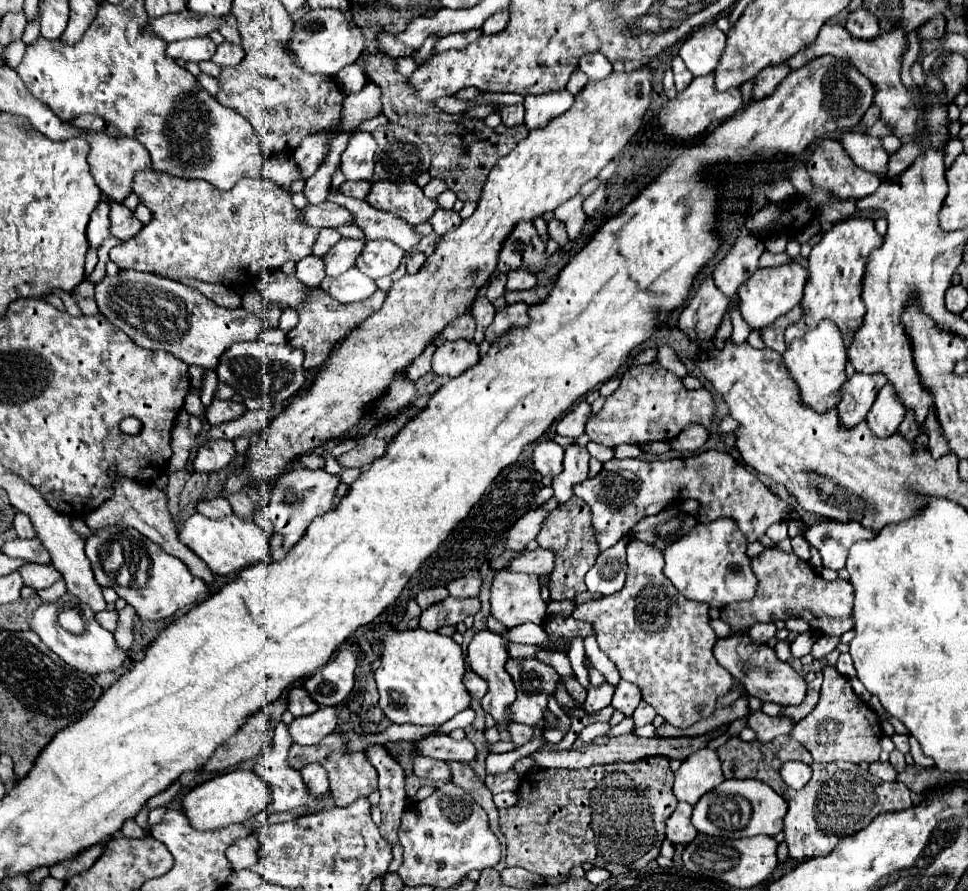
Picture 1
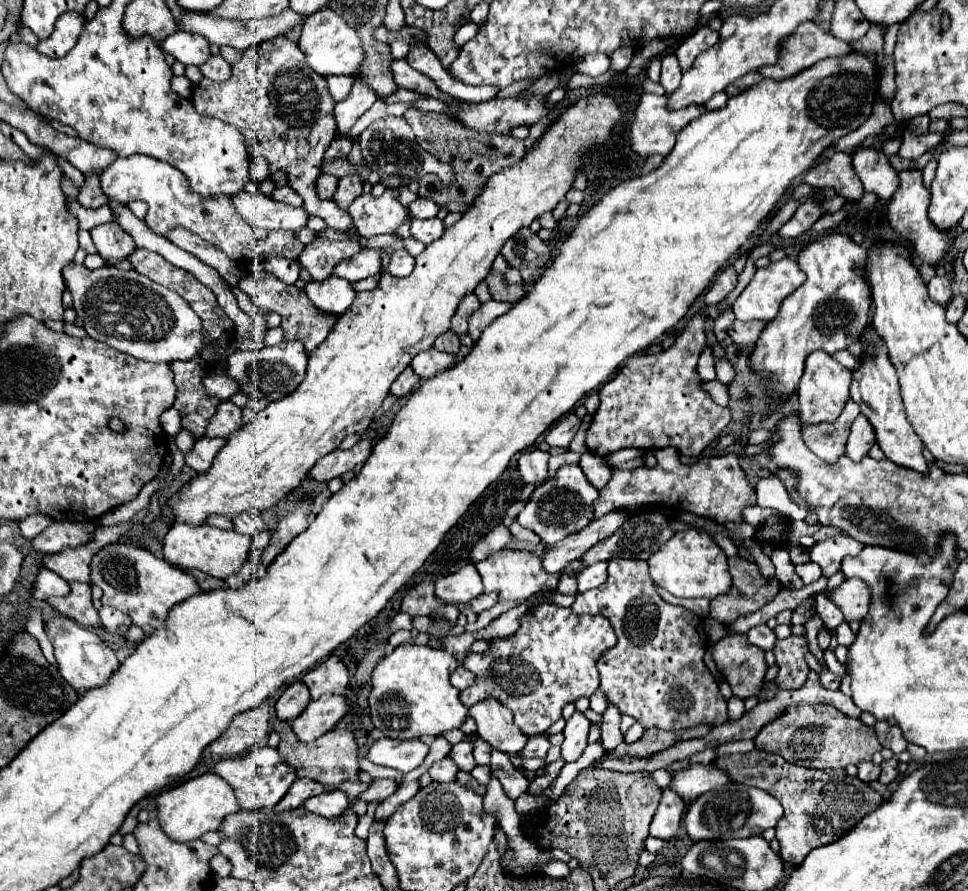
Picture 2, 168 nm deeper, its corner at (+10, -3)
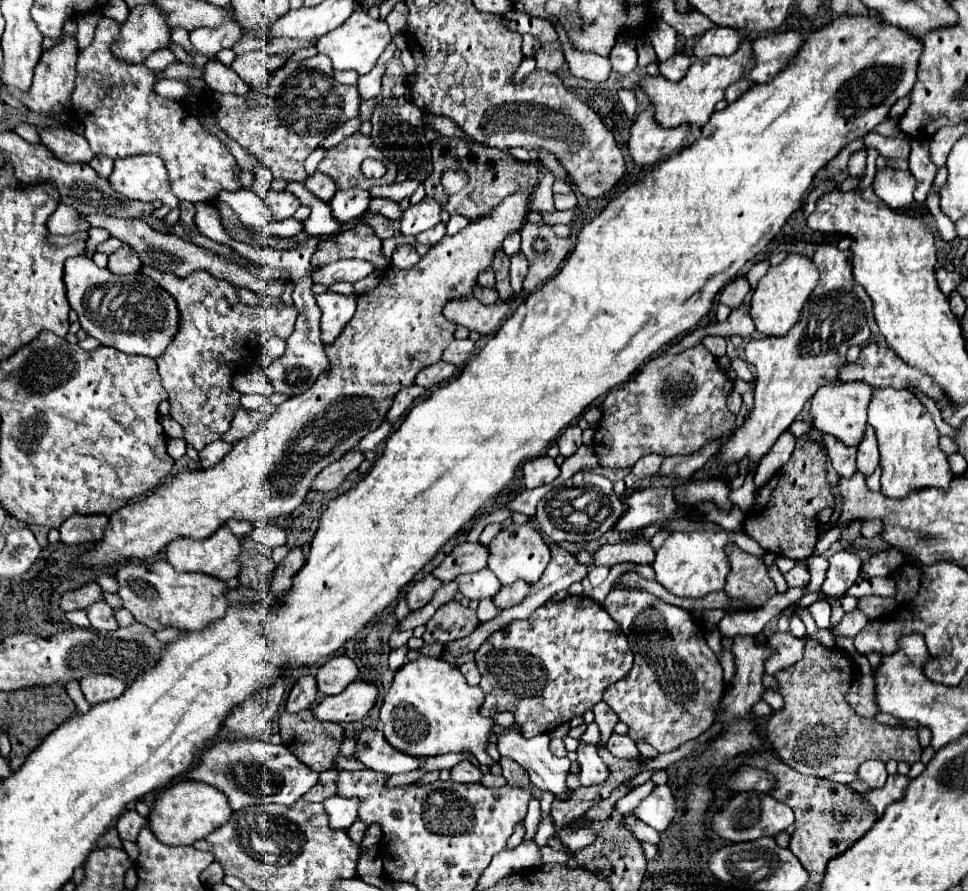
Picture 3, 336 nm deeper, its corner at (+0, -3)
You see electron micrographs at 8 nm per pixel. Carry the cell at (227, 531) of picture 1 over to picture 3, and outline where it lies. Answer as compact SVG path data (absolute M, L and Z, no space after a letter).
M222 525L214 535L208 539L190 539L190 537L178 537L166 547L166 561L172 563L176 571L190 571L190 573L206 573L210 577L228 581L238 577L240 573L240 561L238 555L242 553L242 541L236 537L226 525Z

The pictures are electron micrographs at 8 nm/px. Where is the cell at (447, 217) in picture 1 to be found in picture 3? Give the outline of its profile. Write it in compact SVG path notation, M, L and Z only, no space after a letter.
M438 223L434 229L426 229L426 231L418 233L418 235L416 235L416 241L422 243L422 245L432 247L432 245L440 243L444 235L446 235L446 225L444 225L444 223Z

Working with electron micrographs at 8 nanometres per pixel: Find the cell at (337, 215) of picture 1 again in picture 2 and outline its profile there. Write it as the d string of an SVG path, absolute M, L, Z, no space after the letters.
M240 191L232 195L232 203L236 205L242 219L262 229L300 229L308 221L308 213L302 207L290 207L272 197L264 195L250 195L248 191Z

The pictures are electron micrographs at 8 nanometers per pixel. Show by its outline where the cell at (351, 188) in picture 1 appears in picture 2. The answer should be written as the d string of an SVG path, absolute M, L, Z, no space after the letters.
M320 173L320 181L316 181L316 193L320 193L320 199L332 199L332 195L336 193L336 187L338 187L336 177Z

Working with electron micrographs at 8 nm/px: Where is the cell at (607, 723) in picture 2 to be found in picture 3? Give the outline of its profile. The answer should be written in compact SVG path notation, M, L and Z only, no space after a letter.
M612 733L612 737L610 737L606 747L610 749L610 753L614 757L620 757L620 759L628 759L628 757L638 757L640 755L638 749L636 749L636 743L630 737L618 735L618 733Z

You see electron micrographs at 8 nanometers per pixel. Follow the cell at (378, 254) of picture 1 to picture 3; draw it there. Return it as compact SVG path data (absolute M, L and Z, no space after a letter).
M346 259L346 261L338 261L338 263L330 263L324 265L320 269L316 269L312 273L314 283L324 283L324 285L332 285L336 281L350 281L356 283L364 277L368 277L370 273L374 273L376 267L370 261L362 261L362 259Z

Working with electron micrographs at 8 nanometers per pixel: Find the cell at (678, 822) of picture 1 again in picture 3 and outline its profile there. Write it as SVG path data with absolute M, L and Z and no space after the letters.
M656 785L656 789L634 809L636 817L646 825L664 833L676 817L676 799L668 785Z

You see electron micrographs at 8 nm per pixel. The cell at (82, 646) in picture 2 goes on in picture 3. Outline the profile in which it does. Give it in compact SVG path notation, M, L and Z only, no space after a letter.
M90 675L80 679L80 689L86 695L90 705L120 697L126 689L126 683L114 675Z

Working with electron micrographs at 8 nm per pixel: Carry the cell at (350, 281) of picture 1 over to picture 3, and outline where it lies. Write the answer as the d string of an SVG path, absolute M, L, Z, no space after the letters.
M326 291L316 295L316 303L322 311L322 343L328 345L340 335L344 325L352 319L356 311L356 297Z

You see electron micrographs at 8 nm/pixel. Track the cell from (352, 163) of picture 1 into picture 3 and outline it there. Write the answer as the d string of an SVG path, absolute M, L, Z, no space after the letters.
M346 189L334 195L334 199L330 201L330 207L332 207L332 215L338 221L350 221L354 217L360 217L368 209L368 203L370 203L368 191Z

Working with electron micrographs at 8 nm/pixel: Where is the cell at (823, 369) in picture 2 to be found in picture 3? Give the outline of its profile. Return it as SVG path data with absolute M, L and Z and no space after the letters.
M834 381L830 385L822 385L818 387L818 391L814 393L810 405L810 417L812 423L818 431L828 433L838 437L842 443L846 445L858 445L864 437L864 429L866 429L866 407L872 395L872 387L866 385L864 381Z

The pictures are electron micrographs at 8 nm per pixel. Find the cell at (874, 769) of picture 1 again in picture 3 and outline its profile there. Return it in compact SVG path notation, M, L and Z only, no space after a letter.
M864 761L858 769L858 777L864 779L870 787L882 787L886 783L886 765L882 761Z

